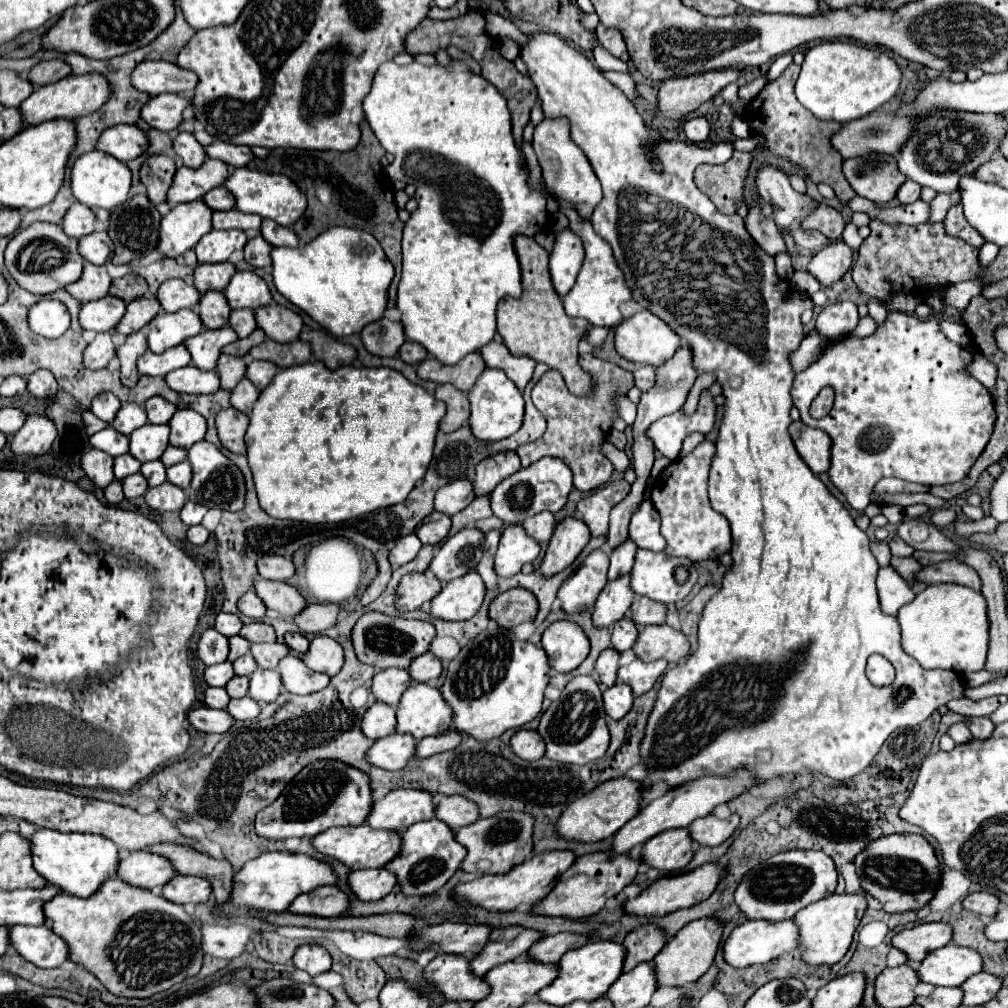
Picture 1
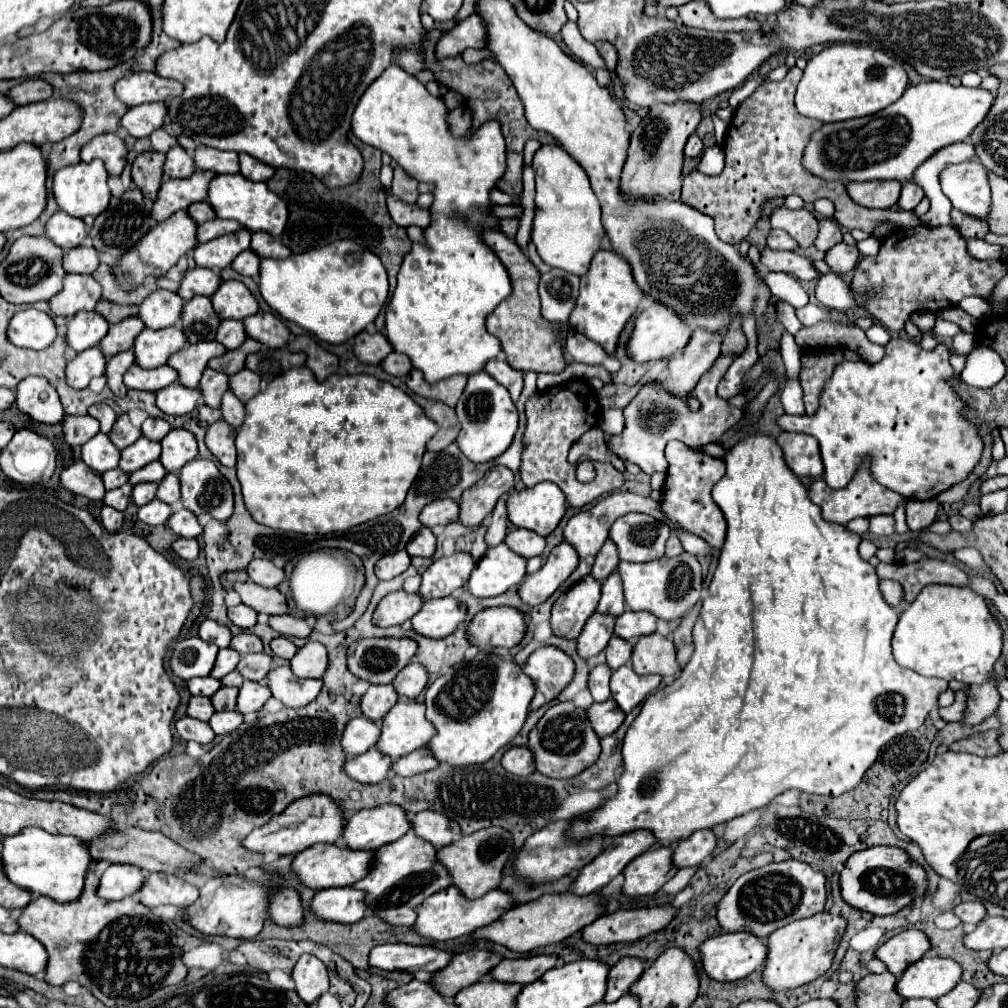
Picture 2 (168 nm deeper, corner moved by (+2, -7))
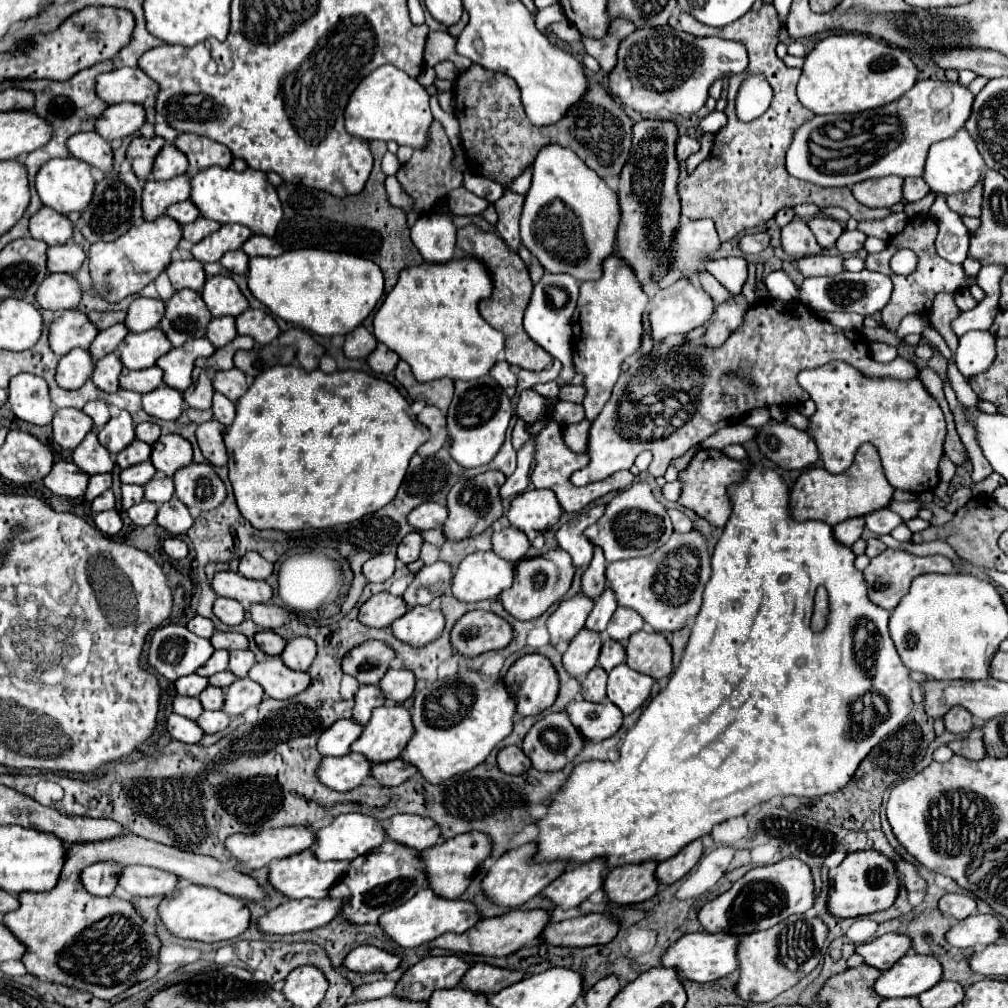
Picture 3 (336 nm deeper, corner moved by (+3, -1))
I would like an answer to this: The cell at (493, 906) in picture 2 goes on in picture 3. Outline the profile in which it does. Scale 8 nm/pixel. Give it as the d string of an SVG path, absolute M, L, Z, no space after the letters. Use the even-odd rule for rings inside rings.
M421 889L413 899L409 899L407 903L399 905L397 909L387 911L379 925L387 931L387 935L397 941L401 947L419 947L423 943L431 943L435 941L439 935L447 933L447 931L455 931L455 933L463 933L467 929L471 929L477 921L481 919L479 909L475 907L475 903L471 901L463 901L463 899L443 899L443 897L435 897L433 889Z

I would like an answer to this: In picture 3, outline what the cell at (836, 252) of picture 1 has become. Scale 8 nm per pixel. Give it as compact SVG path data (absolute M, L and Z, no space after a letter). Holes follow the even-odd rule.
M845 231L839 239L837 239L837 251L841 255L853 255L857 253L859 249L863 249L863 241L865 241L865 235L861 231Z

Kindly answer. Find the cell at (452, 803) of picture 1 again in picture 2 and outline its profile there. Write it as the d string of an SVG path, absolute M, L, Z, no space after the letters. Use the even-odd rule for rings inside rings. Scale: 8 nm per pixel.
M422 811L414 815L412 831L416 833L416 837L432 843L436 849L460 837L460 827L452 819L436 811Z

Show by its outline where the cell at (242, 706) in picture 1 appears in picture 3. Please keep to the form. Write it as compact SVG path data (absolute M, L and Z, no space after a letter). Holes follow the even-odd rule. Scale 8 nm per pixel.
M203 711L201 717L197 719L199 727L203 727L205 733L223 731L229 725L229 721L231 721L229 713L223 713L223 711Z

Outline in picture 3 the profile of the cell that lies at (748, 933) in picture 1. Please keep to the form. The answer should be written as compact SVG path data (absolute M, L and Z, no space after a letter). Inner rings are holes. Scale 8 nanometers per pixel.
M691 933L681 937L679 941L675 941L667 953L663 955L661 963L665 967L675 967L679 971L681 979L691 979L691 981L699 981L699 983L707 983L707 981L717 981L721 977L727 977L735 971L739 971L739 937L731 935L731 933Z

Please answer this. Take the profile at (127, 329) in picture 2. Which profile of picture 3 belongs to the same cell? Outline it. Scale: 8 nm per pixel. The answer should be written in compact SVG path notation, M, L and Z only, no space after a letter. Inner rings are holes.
M117 323L113 327L99 331L99 335L95 337L95 341L89 347L89 353L93 355L93 359L101 359L107 353L113 353L117 349L117 345L127 337L127 333L129 333L129 329L125 323Z

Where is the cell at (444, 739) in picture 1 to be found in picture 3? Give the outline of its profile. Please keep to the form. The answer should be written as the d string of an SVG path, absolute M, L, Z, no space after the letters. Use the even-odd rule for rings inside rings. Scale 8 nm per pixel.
M399 757L393 761L387 761L387 763L373 765L373 777L377 777L379 783L385 787L395 787L395 785L407 781L409 777L413 777L415 773L417 773L417 767L405 763Z

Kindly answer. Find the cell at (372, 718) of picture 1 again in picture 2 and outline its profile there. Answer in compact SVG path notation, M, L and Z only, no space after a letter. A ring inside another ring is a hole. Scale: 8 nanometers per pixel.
M356 717L346 723L346 729L342 733L342 747L346 755L362 755L370 747L376 745L380 737L380 725L366 719L366 717Z

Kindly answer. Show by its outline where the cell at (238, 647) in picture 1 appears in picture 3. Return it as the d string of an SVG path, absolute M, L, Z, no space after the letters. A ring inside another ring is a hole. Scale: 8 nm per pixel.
M219 649L219 651L215 651L215 653L209 657L207 665L203 665L203 667L197 669L197 673L203 675L203 677L211 677L211 675L215 675L215 673L219 673L219 671L225 671L227 665L229 665L229 651Z

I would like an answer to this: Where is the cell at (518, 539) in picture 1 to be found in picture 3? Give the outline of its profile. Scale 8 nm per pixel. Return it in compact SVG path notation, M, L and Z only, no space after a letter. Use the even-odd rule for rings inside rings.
M475 551L469 557L461 561L461 565L455 571L453 577L453 595L459 601L475 603L475 601L485 601L485 599L495 599L499 597L505 589L511 587L515 575L515 565L507 559L501 559L495 551Z

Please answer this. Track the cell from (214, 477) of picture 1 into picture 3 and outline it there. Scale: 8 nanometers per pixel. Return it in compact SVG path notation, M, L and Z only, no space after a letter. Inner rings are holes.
M209 463L187 465L173 475L173 481L177 499L181 499L187 507L211 511L217 509L227 497L225 483Z

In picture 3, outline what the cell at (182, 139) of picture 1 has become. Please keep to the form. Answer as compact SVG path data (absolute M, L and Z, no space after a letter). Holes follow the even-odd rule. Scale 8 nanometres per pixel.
M167 143L167 145L159 151L159 155L157 155L157 159L155 159L153 177L155 177L155 179L161 179L161 181L163 181L163 179L171 179L171 177L175 177L175 175L185 173L187 167L189 167L189 161L187 161L185 153L179 151L179 149L175 149L173 143Z

